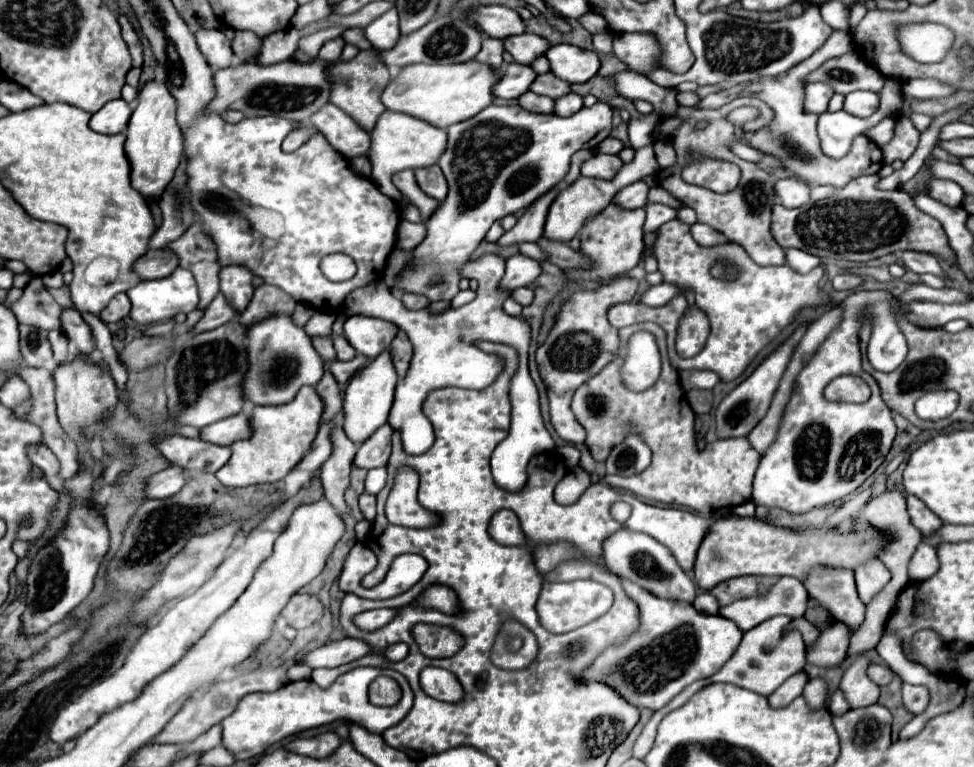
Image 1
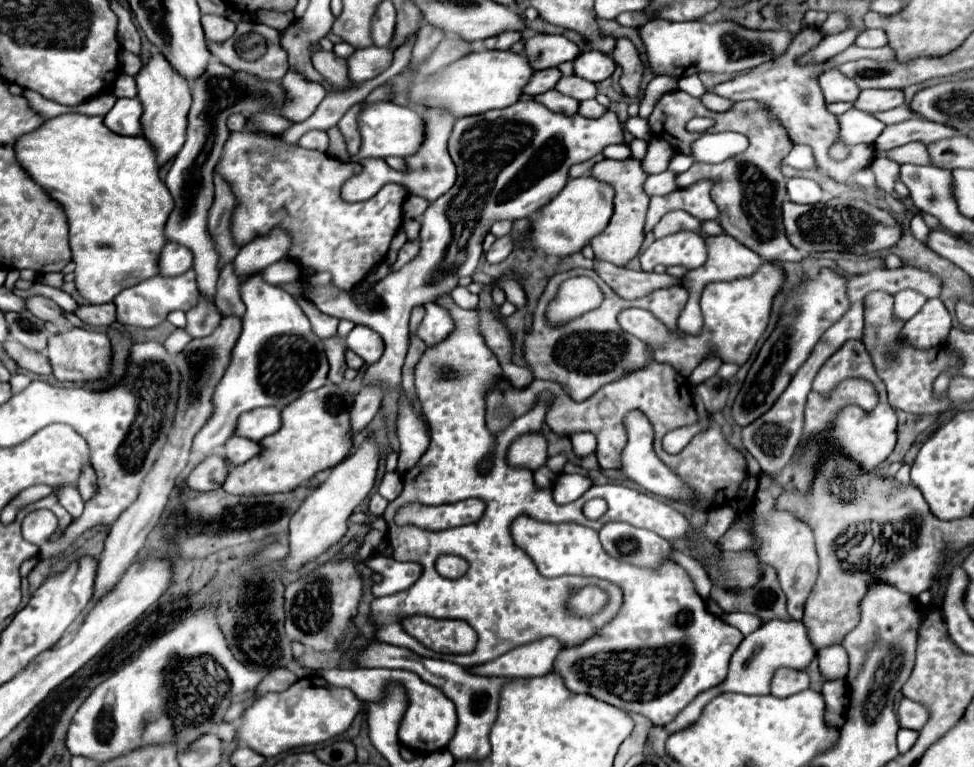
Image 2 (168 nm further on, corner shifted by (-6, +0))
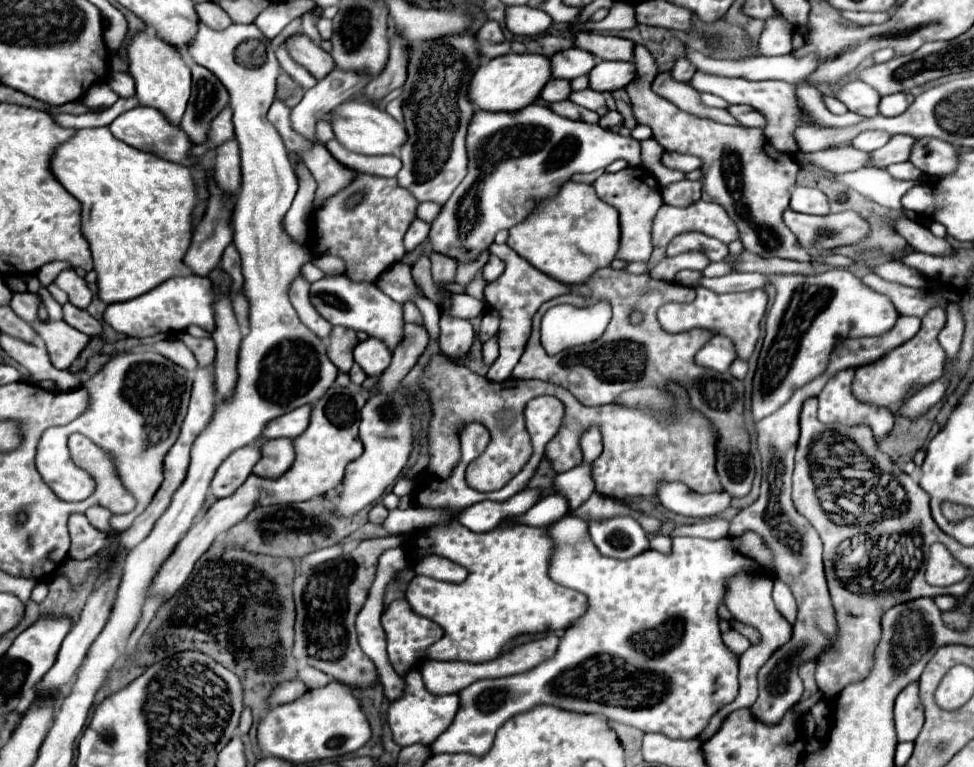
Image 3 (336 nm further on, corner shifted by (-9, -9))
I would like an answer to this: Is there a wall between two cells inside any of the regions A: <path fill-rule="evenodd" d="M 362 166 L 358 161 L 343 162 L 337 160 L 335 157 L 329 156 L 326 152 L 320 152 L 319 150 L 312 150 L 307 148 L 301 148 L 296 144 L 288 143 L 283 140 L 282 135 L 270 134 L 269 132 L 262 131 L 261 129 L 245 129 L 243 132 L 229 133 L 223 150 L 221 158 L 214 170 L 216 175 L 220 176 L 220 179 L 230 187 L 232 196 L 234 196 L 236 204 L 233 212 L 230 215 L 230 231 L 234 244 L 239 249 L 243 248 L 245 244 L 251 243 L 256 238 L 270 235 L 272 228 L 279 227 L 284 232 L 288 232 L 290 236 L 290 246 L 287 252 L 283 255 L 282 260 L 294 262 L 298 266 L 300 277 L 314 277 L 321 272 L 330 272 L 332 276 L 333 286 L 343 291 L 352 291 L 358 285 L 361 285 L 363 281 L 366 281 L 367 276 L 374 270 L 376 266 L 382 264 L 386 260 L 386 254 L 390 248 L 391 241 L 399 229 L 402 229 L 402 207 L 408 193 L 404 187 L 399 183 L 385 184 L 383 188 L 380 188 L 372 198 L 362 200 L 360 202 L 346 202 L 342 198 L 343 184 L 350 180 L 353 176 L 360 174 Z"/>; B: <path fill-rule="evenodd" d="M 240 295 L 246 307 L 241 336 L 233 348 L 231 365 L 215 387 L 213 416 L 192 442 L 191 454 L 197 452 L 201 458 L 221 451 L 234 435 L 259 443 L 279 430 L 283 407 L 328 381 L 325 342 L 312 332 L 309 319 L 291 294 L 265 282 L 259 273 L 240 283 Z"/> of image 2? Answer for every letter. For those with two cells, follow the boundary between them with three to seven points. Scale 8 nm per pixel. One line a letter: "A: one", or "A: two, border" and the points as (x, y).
A: one
B: two, border (280, 410), (274, 406), (260, 406), (245, 411), (236, 421), (234, 434)

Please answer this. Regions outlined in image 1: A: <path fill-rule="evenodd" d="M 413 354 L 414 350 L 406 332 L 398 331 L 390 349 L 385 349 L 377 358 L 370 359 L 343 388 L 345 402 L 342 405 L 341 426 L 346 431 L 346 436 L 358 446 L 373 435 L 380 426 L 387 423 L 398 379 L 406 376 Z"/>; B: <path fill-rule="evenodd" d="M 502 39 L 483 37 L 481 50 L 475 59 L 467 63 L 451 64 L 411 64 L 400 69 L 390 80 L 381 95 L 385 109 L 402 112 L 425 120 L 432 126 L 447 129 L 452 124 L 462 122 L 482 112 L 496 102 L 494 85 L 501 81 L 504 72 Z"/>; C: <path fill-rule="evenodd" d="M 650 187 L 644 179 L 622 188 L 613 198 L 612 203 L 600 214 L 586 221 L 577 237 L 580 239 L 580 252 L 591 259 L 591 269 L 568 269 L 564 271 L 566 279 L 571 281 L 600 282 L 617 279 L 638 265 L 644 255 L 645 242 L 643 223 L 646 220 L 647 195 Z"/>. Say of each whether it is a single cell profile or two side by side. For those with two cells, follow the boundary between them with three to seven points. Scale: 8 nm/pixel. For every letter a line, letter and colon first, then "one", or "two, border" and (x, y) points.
A: two, border (390, 349), (391, 361), (398, 378)
B: two, border (473, 59), (486, 62), (494, 67), (502, 67)
C: two, border (612, 203), (619, 204), (625, 208), (643, 208)

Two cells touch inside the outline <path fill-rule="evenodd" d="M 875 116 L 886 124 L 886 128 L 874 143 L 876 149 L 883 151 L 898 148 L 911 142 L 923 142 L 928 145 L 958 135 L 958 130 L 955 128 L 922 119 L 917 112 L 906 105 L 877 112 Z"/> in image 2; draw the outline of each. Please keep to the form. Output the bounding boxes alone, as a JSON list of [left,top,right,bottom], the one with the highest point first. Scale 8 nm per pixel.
[[875,105,921,125],[874,118,958,151]]

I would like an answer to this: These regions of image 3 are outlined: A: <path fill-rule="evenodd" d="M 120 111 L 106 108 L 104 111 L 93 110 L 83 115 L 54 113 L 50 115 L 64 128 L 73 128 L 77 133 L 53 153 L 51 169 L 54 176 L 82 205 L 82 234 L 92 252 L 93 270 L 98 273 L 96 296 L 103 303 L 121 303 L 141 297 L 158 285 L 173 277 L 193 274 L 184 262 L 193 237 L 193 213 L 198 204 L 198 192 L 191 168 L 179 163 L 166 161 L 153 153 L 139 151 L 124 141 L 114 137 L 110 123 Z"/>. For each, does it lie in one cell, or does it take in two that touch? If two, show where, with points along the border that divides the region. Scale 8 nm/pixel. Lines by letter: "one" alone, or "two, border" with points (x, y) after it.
A: two, border (108, 127), (102, 125), (83, 127), (77, 130)

